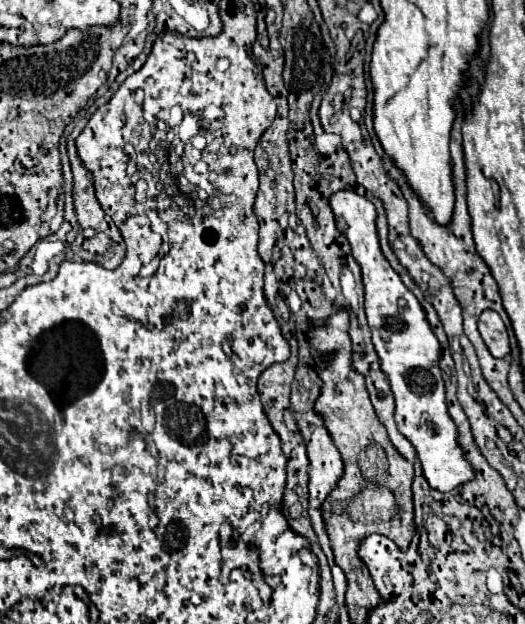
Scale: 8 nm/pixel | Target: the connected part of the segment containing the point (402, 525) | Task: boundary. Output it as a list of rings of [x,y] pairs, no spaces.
[[[339,310],[329,318],[327,326],[309,330],[313,356],[319,368],[319,376],[323,380],[321,396],[315,402],[315,412],[323,418],[325,428],[331,434],[333,444],[337,446],[345,466],[345,472],[339,478],[337,486],[331,490],[331,494],[325,498],[321,506],[323,520],[347,520],[343,508],[355,494],[359,494],[369,486],[383,486],[395,494],[397,514],[393,516],[391,522],[379,524],[379,532],[383,536],[389,536],[399,548],[409,548],[409,542],[415,534],[413,498],[411,498],[413,464],[409,464],[393,448],[385,432],[385,426],[379,422],[371,406],[369,392],[365,388],[365,378],[351,368],[351,340],[347,328],[349,328],[349,316],[345,310]]]

